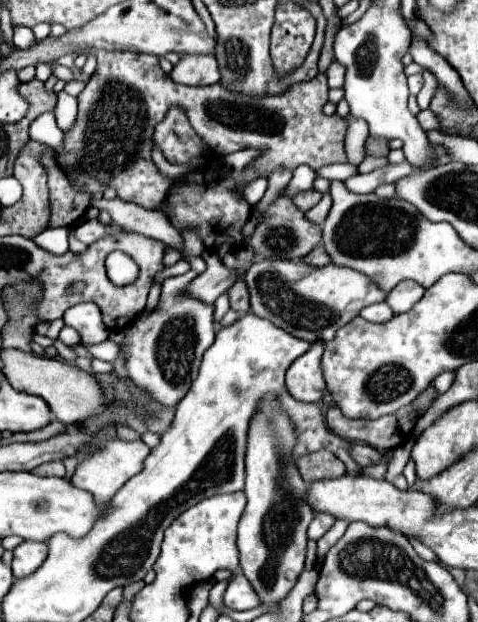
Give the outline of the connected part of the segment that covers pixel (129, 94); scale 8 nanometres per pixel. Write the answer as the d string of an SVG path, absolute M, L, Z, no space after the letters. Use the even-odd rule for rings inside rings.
M107 51L107 53L95 53L97 57L97 69L95 73L91 75L91 79L87 81L87 87L79 93L79 113L77 113L77 121L73 125L73 129L69 133L65 133L65 145L63 145L63 155L57 157L57 161L63 161L63 165L69 167L71 171L71 181L79 187L83 187L87 193L97 193L97 191L105 191L107 187L113 187L117 189L117 197L123 199L123 201L133 201L145 209L157 209L161 205L161 201L165 199L169 187L171 187L171 181L167 181L155 167L155 163L151 161L151 145L153 145L153 127L157 123L161 123L165 119L165 113L171 109L171 107L181 107L185 111L185 115L189 117L189 123L193 123L193 129L197 131L199 137L205 139L205 143L209 143L209 147L217 153L217 155L229 155L233 151L241 151L241 149L259 149L261 155L251 161L247 167L253 169L253 171L259 171L261 177L269 179L269 175L283 167L283 169L297 169L299 165L309 165L313 171L325 167L325 165L331 165L331 163L347 163L347 153L345 153L345 147L343 147L343 139L345 139L345 129L347 126L346 121L339 117L337 114L325 115L323 113L323 105L327 103L327 77L323 73L319 73L315 79L311 81L303 81L303 83L295 83L291 85L287 91L279 93L279 95L261 95L261 97L255 97L255 95L245 95L245 93L237 93L237 91L231 91L227 87L223 87L221 83L215 83L211 87L185 87L185 85L177 85L169 79L169 75L165 75L159 67L159 59L153 57L153 55L133 55L133 53L117 53L117 51Z

